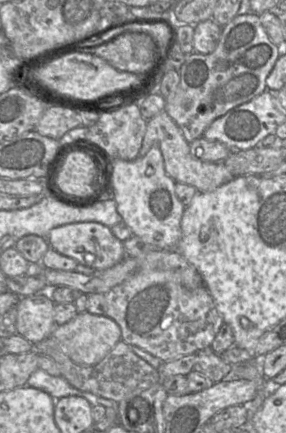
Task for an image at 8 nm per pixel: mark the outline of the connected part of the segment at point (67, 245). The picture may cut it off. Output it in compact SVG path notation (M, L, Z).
M79 222L55 227L46 237L50 248L61 255L73 258L78 264L94 271L105 270L118 264L125 257L123 242L114 236L108 226L97 222Z

